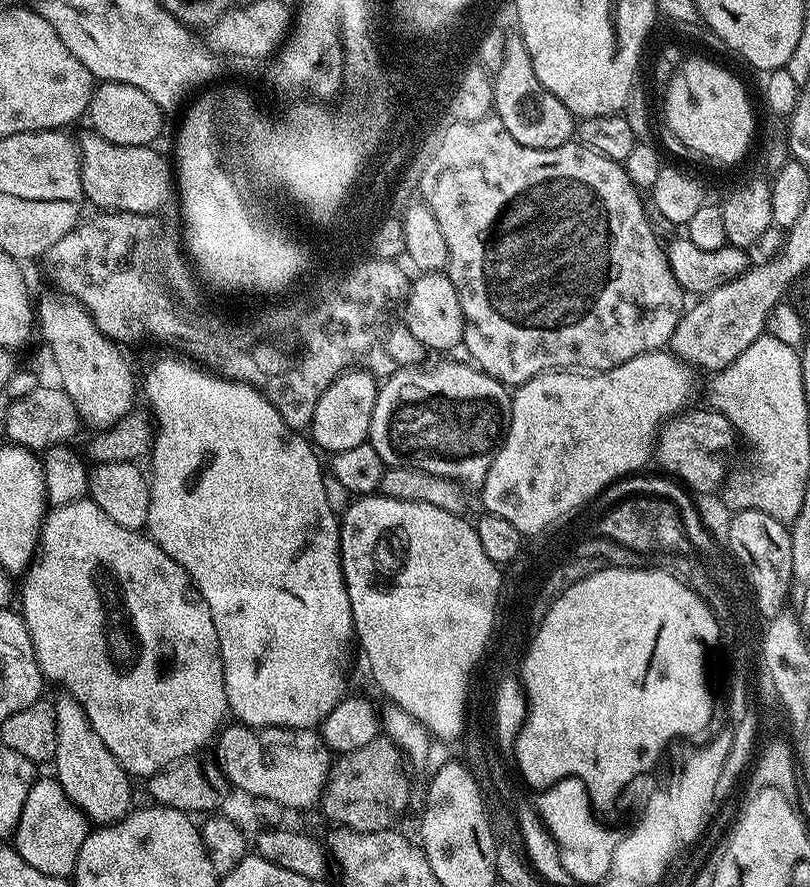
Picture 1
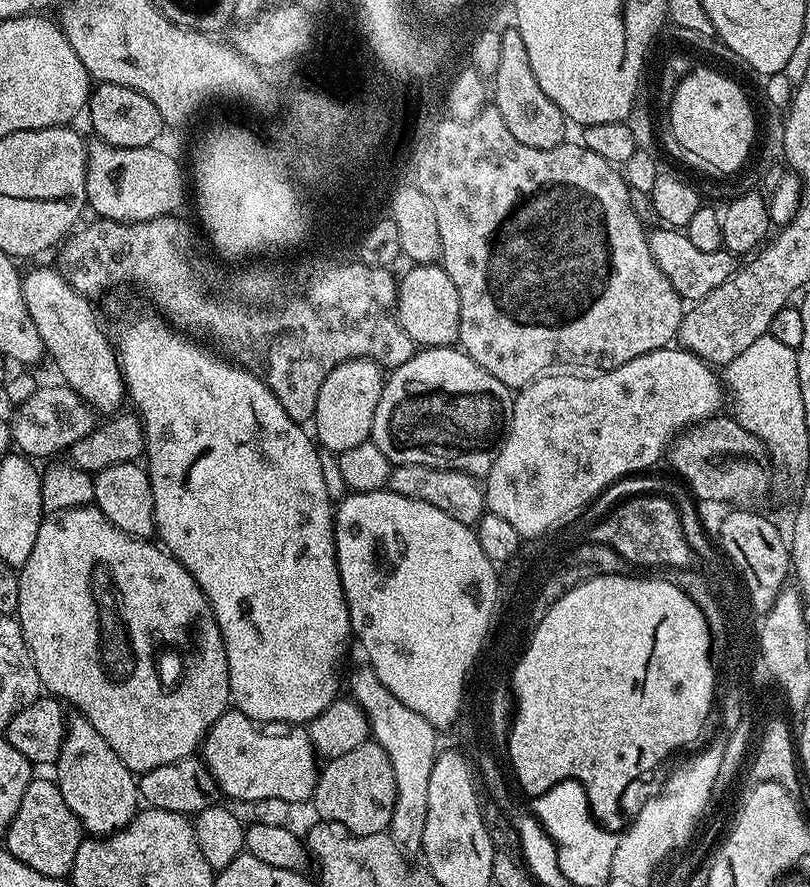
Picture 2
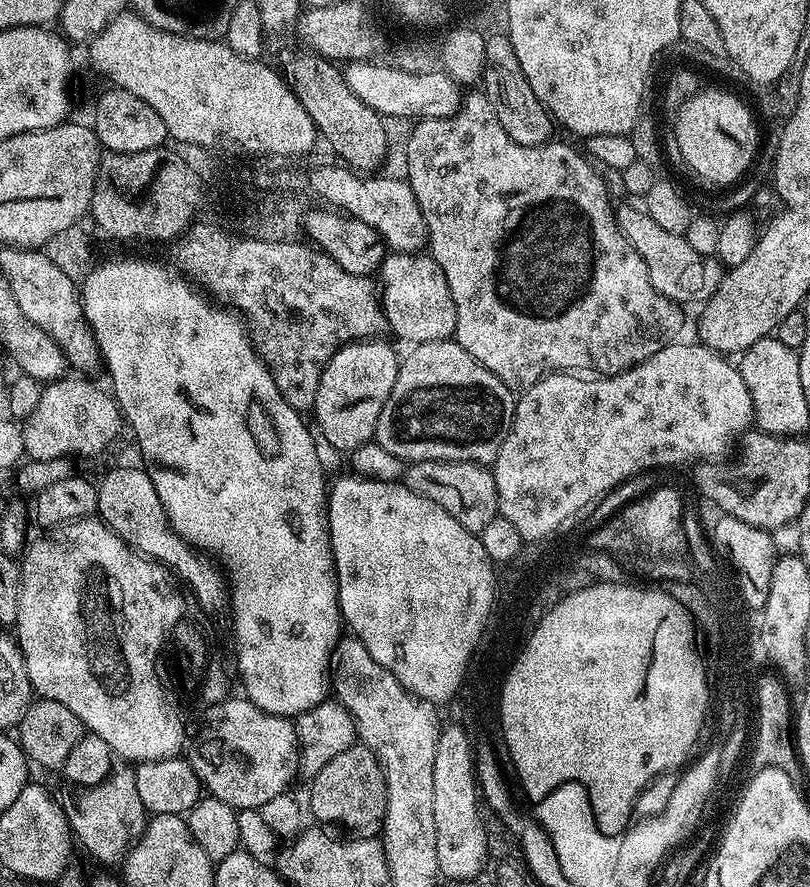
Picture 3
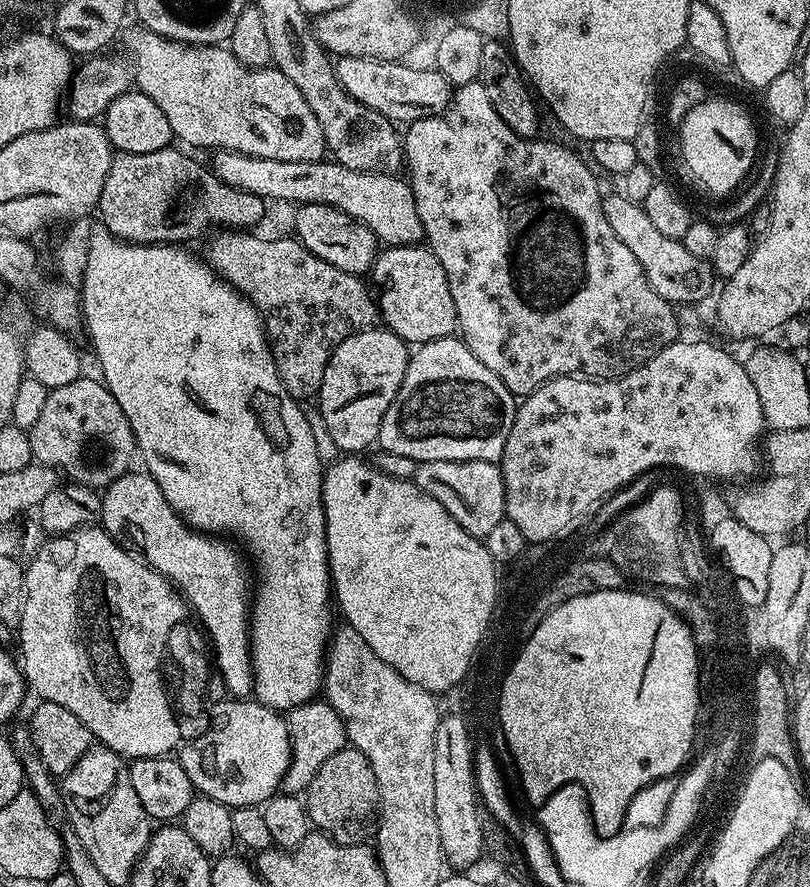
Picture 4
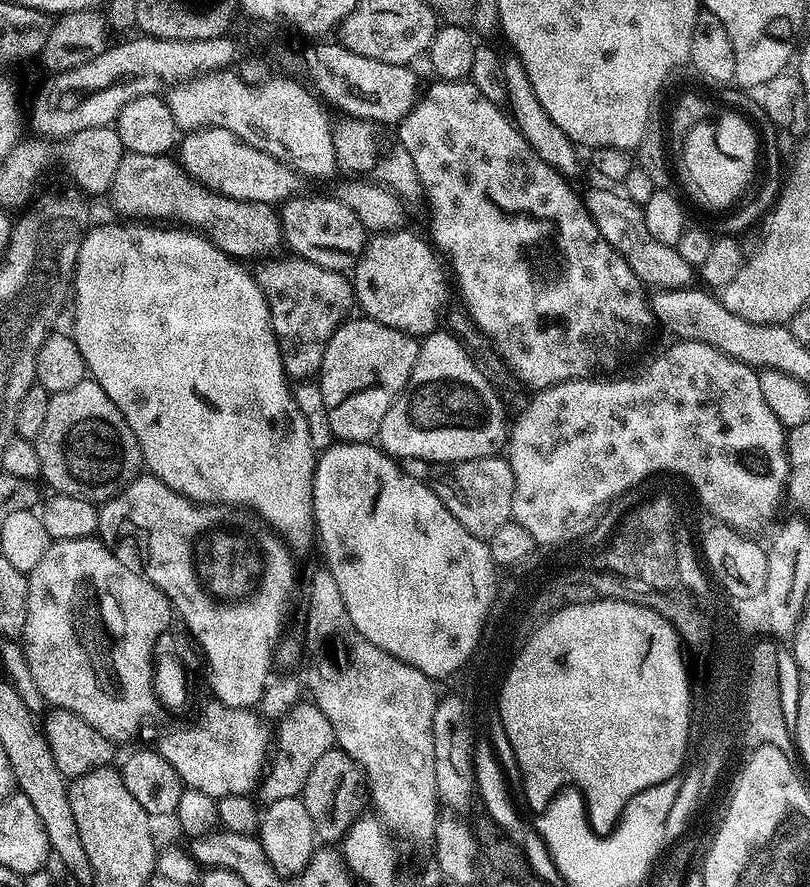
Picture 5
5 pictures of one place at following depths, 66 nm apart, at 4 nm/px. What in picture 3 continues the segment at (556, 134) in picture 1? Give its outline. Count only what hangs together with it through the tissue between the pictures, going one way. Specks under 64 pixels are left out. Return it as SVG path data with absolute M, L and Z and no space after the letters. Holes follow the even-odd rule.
M496 34L486 40L486 67L482 83L483 91L494 106L494 114L498 114L498 122L502 122L502 130L506 130L514 142L522 146L538 146L553 139L552 115L538 100L538 94L530 90L530 82L526 82L526 74L522 74L522 66L518 62L518 54L514 54L514 46L506 34Z

